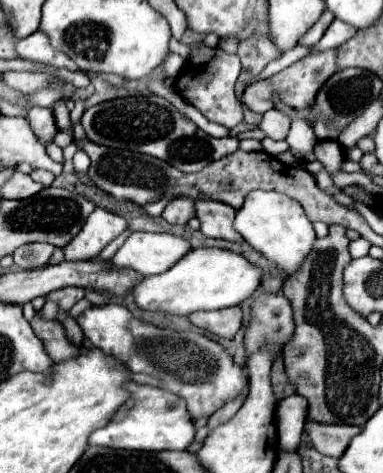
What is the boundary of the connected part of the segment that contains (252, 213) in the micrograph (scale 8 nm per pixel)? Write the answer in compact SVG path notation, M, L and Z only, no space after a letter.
M252 190L236 212L234 228L252 248L276 262L288 274L294 274L300 268L300 262L308 256L308 250L312 250L312 242L316 240L312 222L306 218L302 206L280 192Z

